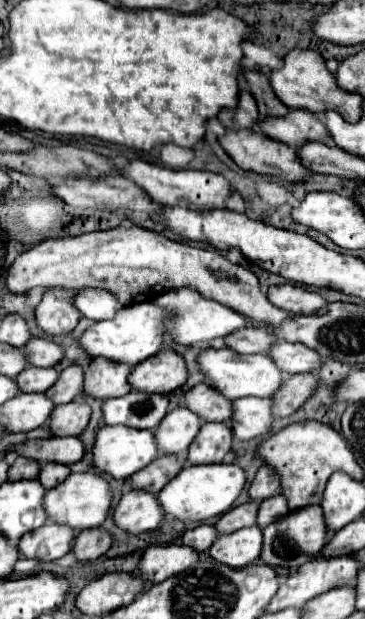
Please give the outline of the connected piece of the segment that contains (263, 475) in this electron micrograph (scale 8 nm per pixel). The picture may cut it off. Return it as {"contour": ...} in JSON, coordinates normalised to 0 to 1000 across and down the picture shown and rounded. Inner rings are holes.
{"contour":[[[734,750],[712,753],[712,759],[707,759],[707,766],[701,766],[701,772],[679,792],[685,808],[718,811],[718,808],[729,808],[762,795],[767,795],[767,772],[762,772],[756,759]]]}

